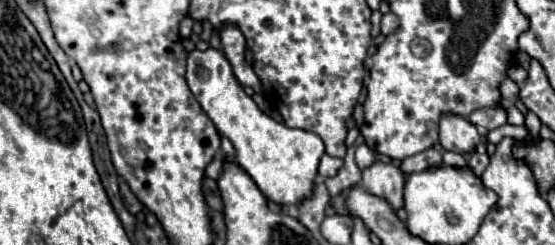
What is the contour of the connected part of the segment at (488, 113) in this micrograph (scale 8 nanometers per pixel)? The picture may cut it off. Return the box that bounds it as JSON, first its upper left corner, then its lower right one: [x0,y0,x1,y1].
[468,107,506,131]

